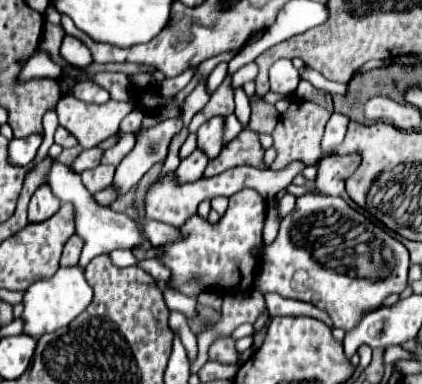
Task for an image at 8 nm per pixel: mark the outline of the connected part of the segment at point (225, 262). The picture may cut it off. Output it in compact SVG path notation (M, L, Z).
M243 188L241 192L229 198L227 212L219 218L217 224L193 214L183 226L179 226L181 238L157 246L161 252L157 260L169 268L171 278L163 282L167 288L173 288L185 296L197 298L205 290L229 290L229 292L249 292L253 288L259 256L255 254L257 246L263 246L263 226L267 218L267 204L259 192L253 188Z

